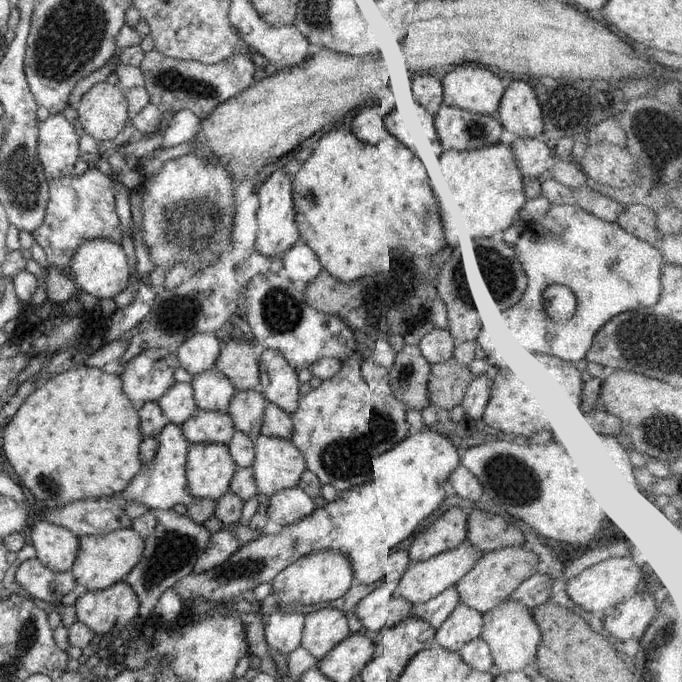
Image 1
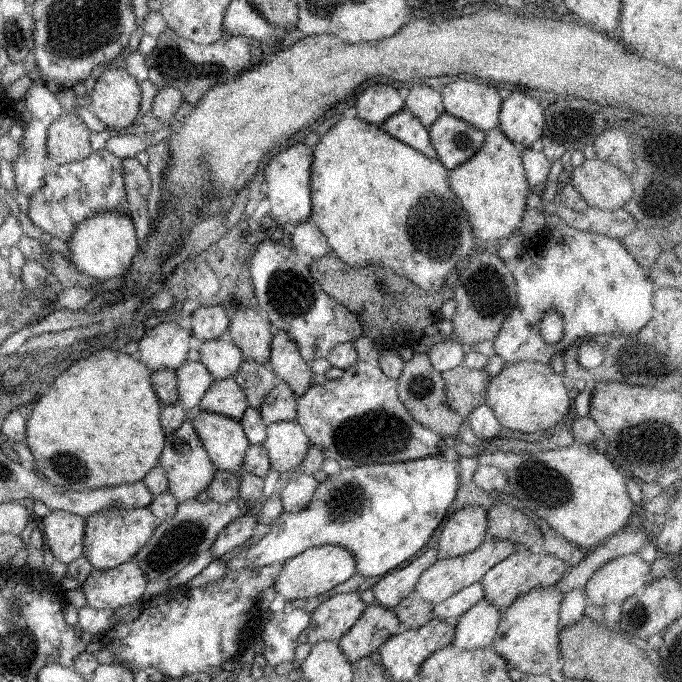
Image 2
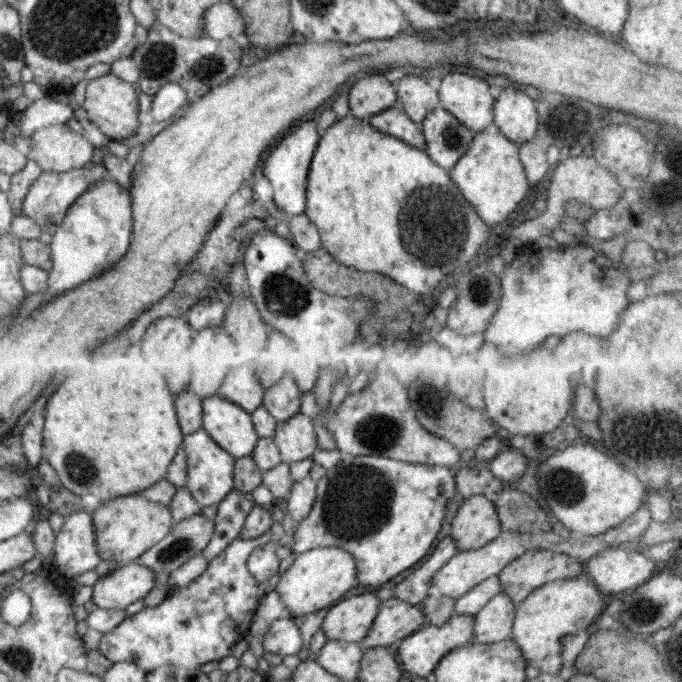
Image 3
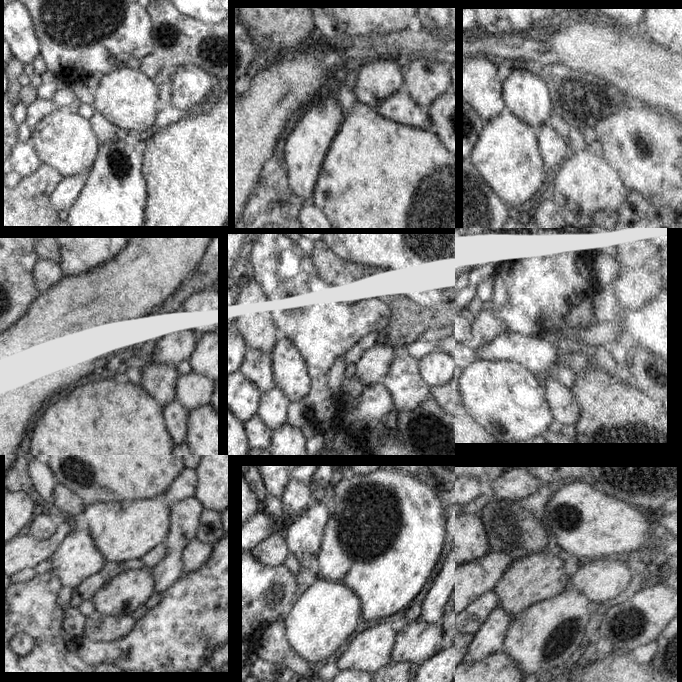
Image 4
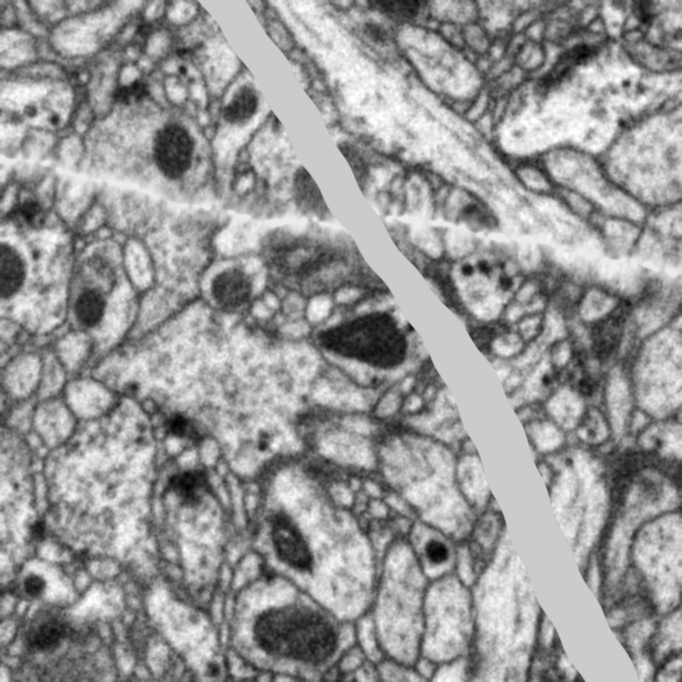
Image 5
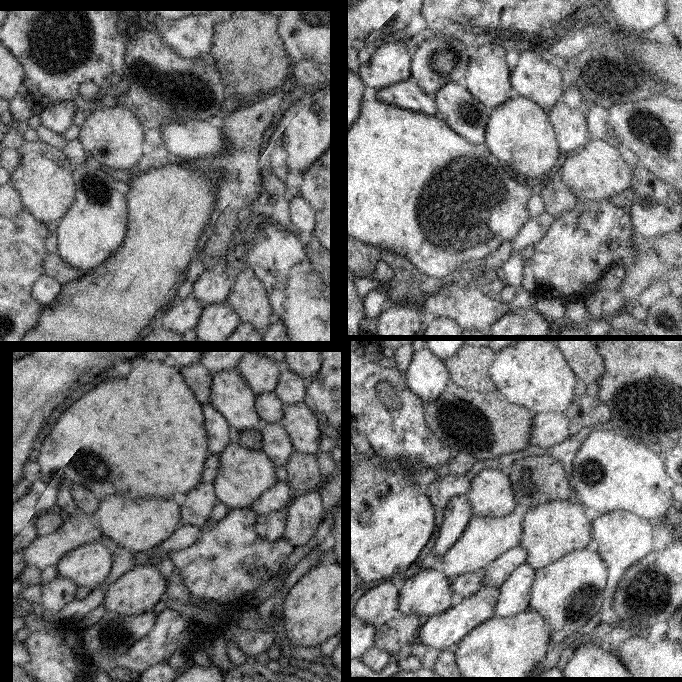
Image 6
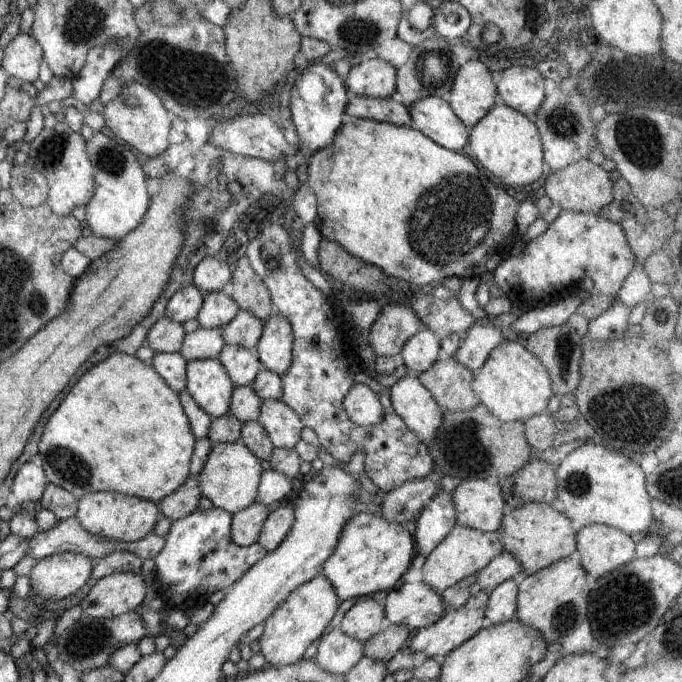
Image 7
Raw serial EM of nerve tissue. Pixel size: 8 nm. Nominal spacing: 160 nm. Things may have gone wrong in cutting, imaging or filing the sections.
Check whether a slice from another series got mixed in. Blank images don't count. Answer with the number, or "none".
5

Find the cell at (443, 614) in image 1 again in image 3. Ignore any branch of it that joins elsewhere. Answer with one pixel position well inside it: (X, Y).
(472, 604)

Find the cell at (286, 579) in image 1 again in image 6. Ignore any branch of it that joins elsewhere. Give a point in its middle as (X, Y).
(318, 608)

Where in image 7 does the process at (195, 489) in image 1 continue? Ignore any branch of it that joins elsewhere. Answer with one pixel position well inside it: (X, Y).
(207, 382)

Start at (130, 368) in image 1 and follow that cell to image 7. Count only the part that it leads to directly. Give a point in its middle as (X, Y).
(184, 306)

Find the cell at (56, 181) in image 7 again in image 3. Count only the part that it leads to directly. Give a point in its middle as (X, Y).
(56, 148)

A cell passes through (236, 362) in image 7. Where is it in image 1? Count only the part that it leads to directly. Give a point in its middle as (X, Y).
(206, 428)

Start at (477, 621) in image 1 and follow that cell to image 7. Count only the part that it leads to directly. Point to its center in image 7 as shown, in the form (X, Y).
(501, 606)

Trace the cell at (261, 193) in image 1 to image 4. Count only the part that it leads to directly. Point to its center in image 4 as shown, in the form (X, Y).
(306, 148)

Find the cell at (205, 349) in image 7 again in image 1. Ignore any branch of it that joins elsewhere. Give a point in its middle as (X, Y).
(178, 405)

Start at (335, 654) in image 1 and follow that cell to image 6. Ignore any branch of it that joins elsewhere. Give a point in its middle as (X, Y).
(429, 592)

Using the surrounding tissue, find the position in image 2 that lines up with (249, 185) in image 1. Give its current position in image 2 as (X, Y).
(255, 170)

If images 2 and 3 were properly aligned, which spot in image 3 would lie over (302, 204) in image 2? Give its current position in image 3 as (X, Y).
(294, 204)

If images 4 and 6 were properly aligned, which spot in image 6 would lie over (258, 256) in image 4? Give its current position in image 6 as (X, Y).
(256, 253)

